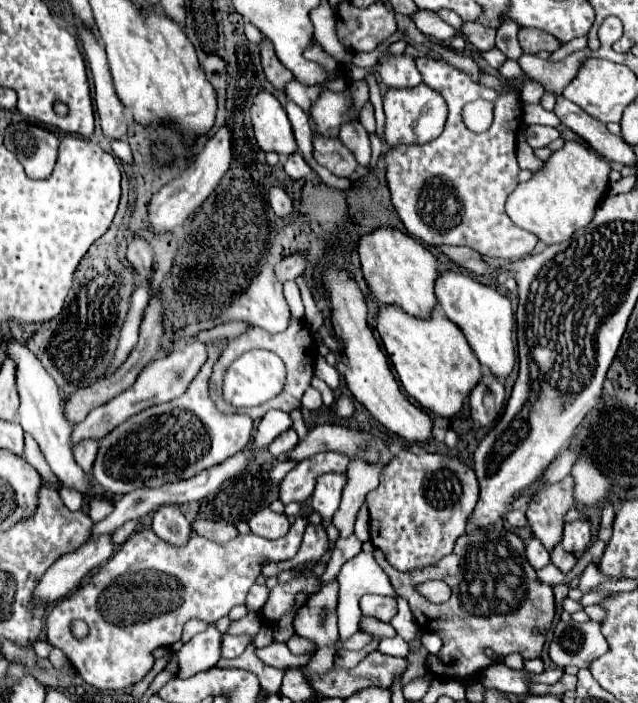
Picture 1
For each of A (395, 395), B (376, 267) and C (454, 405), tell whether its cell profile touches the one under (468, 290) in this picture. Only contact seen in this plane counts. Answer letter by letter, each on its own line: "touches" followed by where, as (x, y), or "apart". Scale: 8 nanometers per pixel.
A: apart
B: touches (434, 287)
C: touches (464, 335)

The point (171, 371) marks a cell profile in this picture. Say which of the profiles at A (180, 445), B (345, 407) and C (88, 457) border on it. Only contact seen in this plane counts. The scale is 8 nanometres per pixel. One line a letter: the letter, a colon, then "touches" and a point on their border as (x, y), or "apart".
A: touches (159, 403)
B: apart
C: touches (85, 439)

